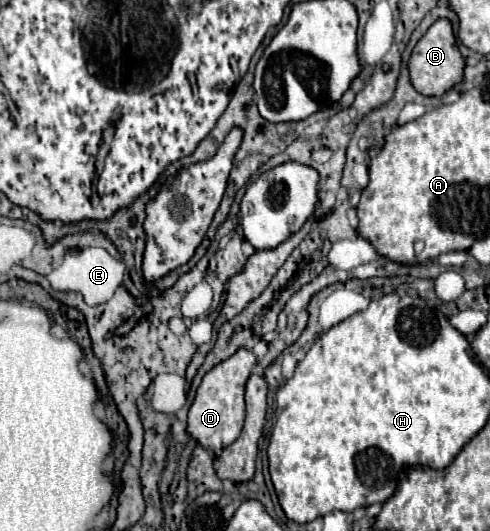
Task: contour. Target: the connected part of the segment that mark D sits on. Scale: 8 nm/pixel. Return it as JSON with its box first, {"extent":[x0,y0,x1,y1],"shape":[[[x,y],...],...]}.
{"extent":[186,350,256,452],"shape":[[[238,350],[228,360],[216,364],[206,376],[202,378],[196,398],[188,412],[188,426],[186,432],[206,450],[220,452],[222,448],[230,446],[242,430],[242,416],[244,416],[244,386],[256,364],[256,356],[252,350]]]}

